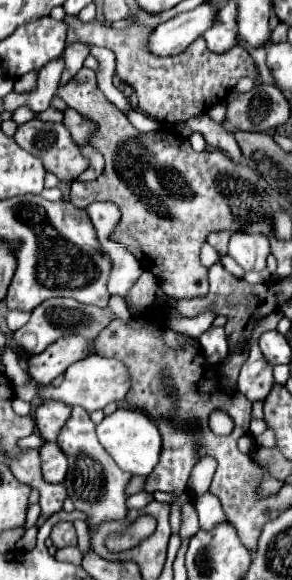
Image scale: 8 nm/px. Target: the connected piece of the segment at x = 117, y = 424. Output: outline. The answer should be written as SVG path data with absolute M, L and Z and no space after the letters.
M117 409L113 415L105 417L97 425L97 437L105 451L115 459L115 463L131 473L131 475L143 475L147 477L155 465L159 463L159 449L161 449L161 433L157 429L157 423L141 413L141 411L131 411L131 409Z

